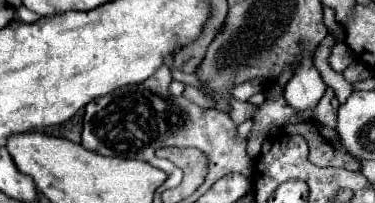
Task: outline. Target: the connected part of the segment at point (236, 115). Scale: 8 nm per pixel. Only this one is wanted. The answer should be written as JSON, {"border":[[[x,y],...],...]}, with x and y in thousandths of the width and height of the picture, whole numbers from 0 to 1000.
{"border":[[[619,473],[611,483],[611,507],[616,512],[613,576],[632,621],[661,586],[672,586],[696,527],[661,502],[632,498]]]}

